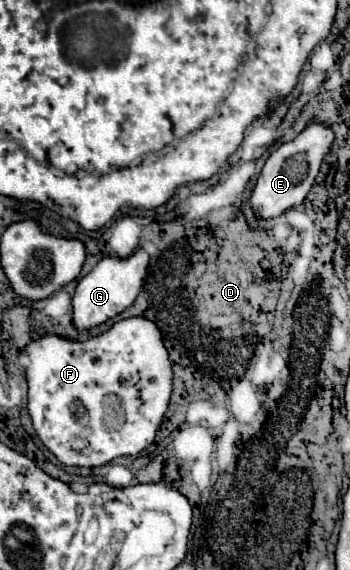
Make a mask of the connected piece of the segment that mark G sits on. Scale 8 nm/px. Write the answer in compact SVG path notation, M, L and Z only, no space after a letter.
M144 249L134 251L130 257L102 257L96 267L78 281L76 293L74 293L74 325L78 329L90 329L96 327L108 319L114 319L118 313L122 313L138 295L138 273L140 281L146 275L150 255Z

